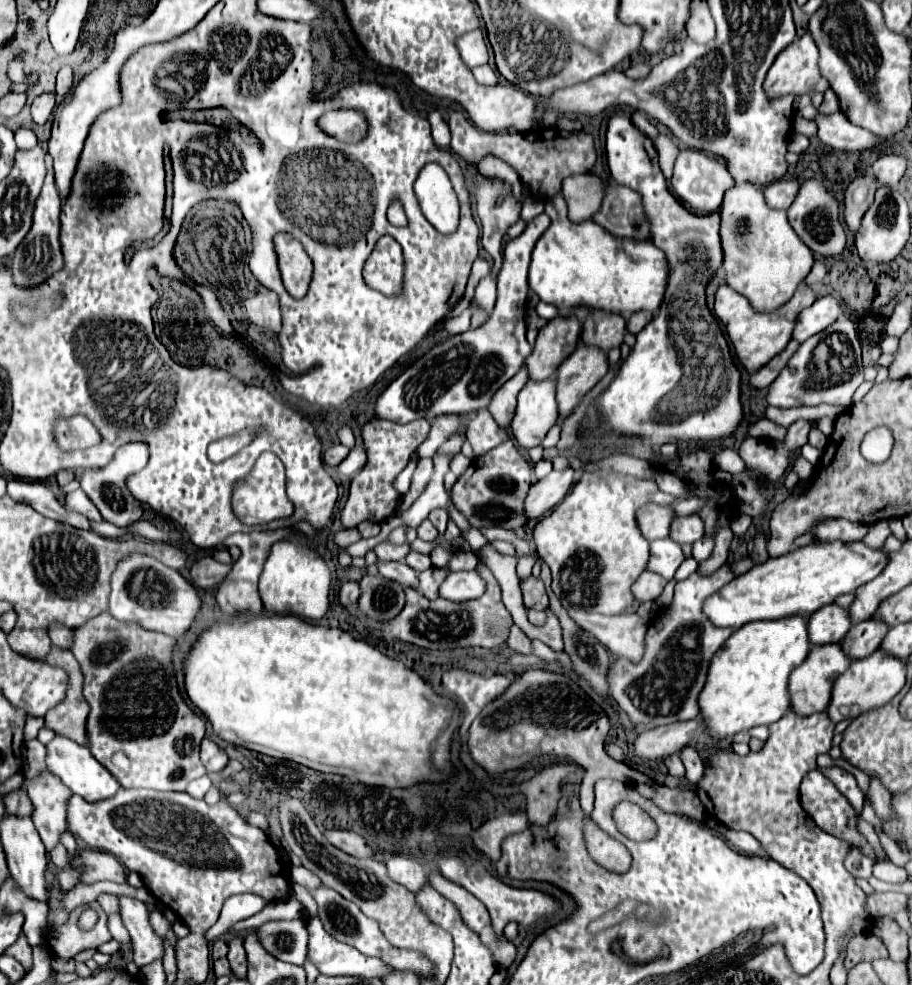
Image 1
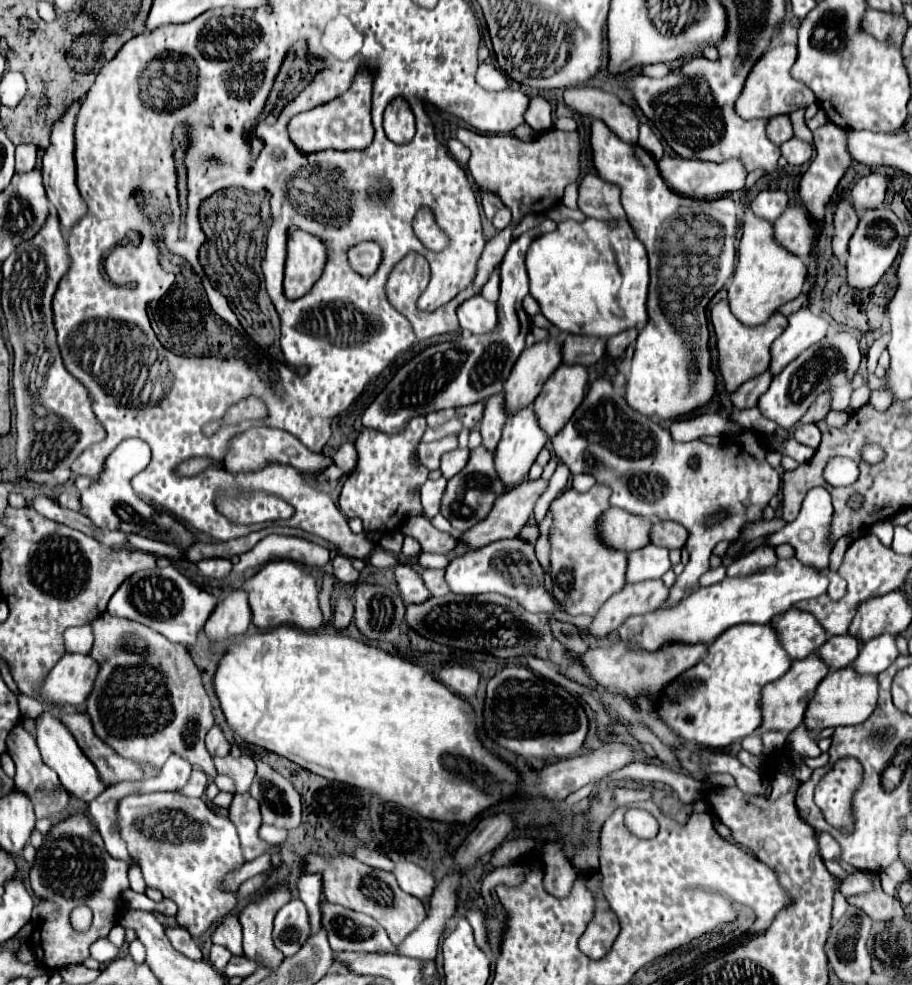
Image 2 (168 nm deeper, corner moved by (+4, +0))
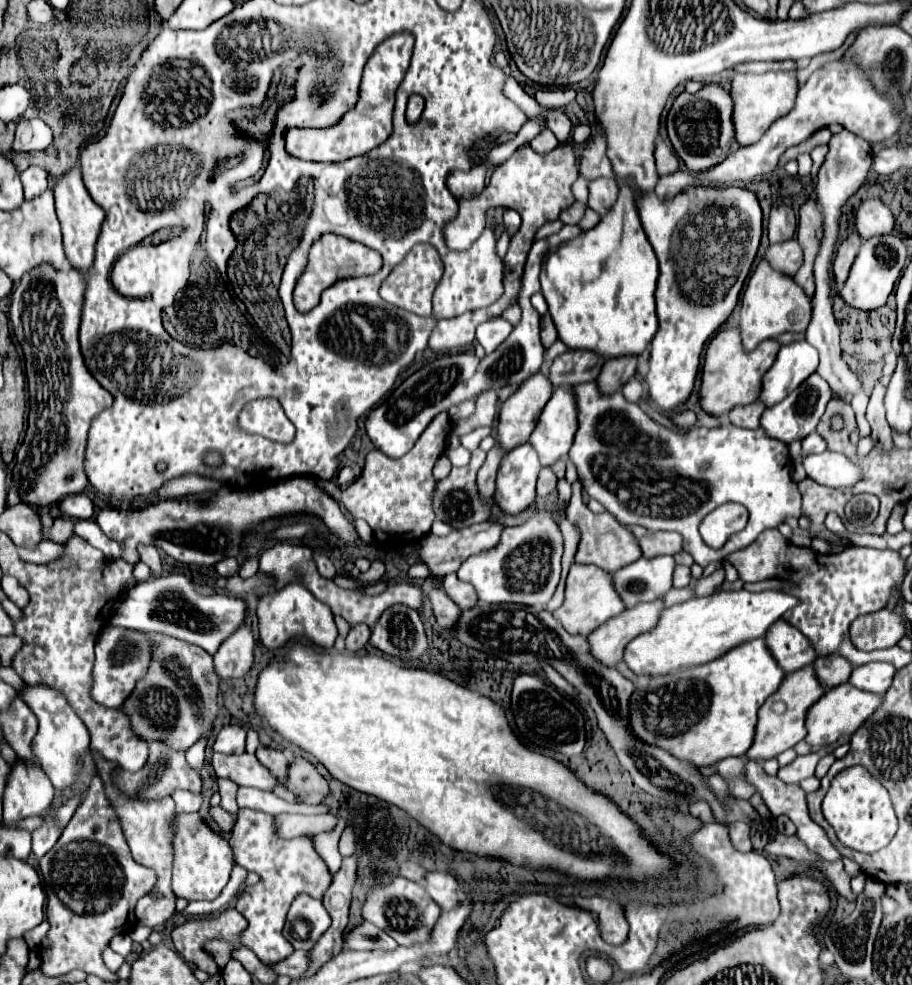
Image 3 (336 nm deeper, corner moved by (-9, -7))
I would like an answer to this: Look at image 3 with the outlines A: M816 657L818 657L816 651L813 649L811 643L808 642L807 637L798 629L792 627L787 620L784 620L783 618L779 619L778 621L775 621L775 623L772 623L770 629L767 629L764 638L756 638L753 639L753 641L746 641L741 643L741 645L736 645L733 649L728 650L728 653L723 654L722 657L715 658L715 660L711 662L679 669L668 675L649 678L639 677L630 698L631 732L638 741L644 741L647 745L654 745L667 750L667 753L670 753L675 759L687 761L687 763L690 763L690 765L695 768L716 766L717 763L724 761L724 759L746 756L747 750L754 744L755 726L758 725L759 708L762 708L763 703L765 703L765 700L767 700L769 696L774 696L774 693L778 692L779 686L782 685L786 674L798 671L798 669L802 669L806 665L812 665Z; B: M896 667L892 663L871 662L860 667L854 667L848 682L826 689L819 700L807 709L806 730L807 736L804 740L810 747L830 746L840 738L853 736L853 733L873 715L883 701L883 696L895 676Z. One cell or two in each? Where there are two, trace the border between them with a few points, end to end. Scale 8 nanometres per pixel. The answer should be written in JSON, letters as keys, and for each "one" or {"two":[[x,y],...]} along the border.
{"A":{"two":[[764,637],[765,644],[785,674]]},"B":{"two":[[847,683],[865,690],[882,696]]}}

